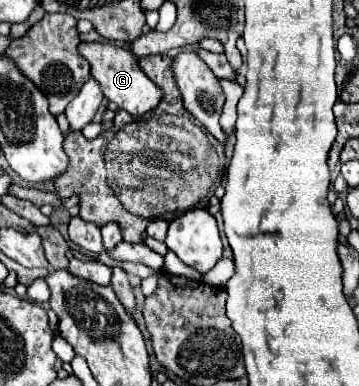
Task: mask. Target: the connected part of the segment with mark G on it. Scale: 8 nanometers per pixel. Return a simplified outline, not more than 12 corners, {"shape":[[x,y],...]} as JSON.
{"shape":[[82,42],[106,100],[132,116],[152,112],[162,90],[126,48]]}

